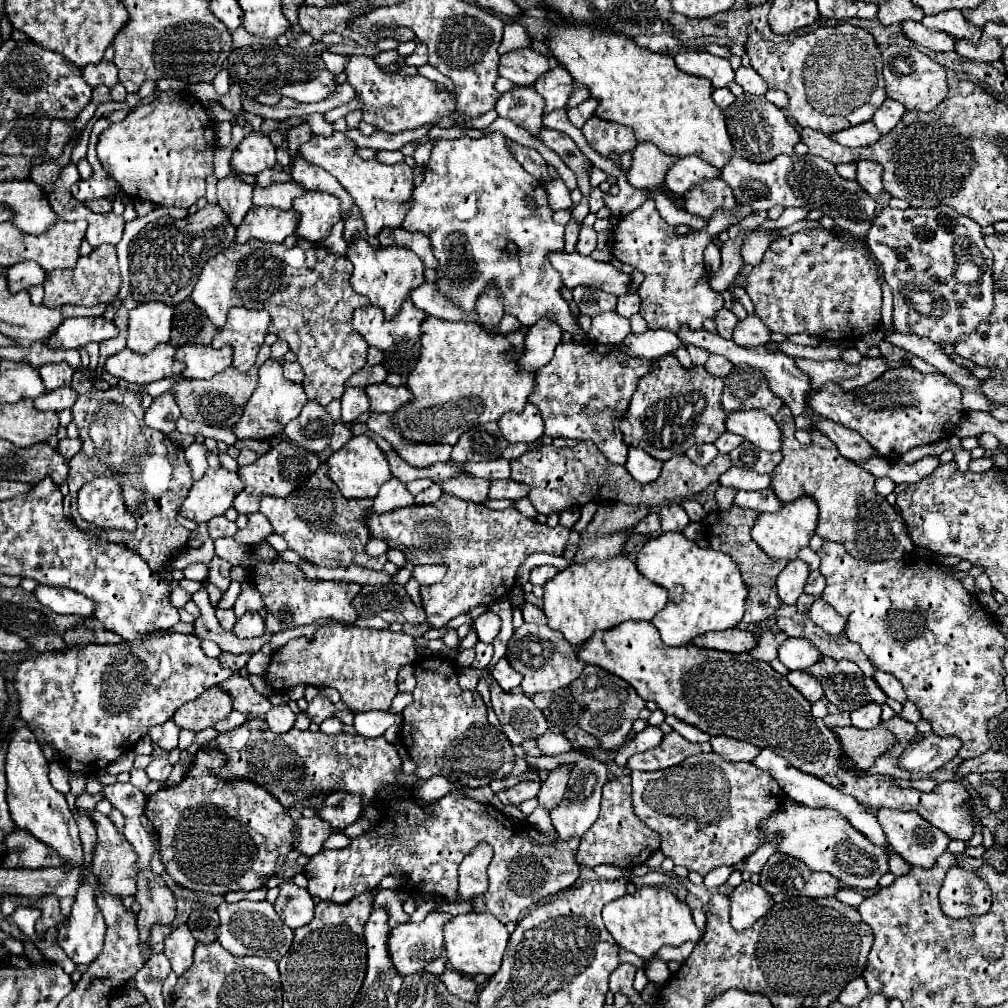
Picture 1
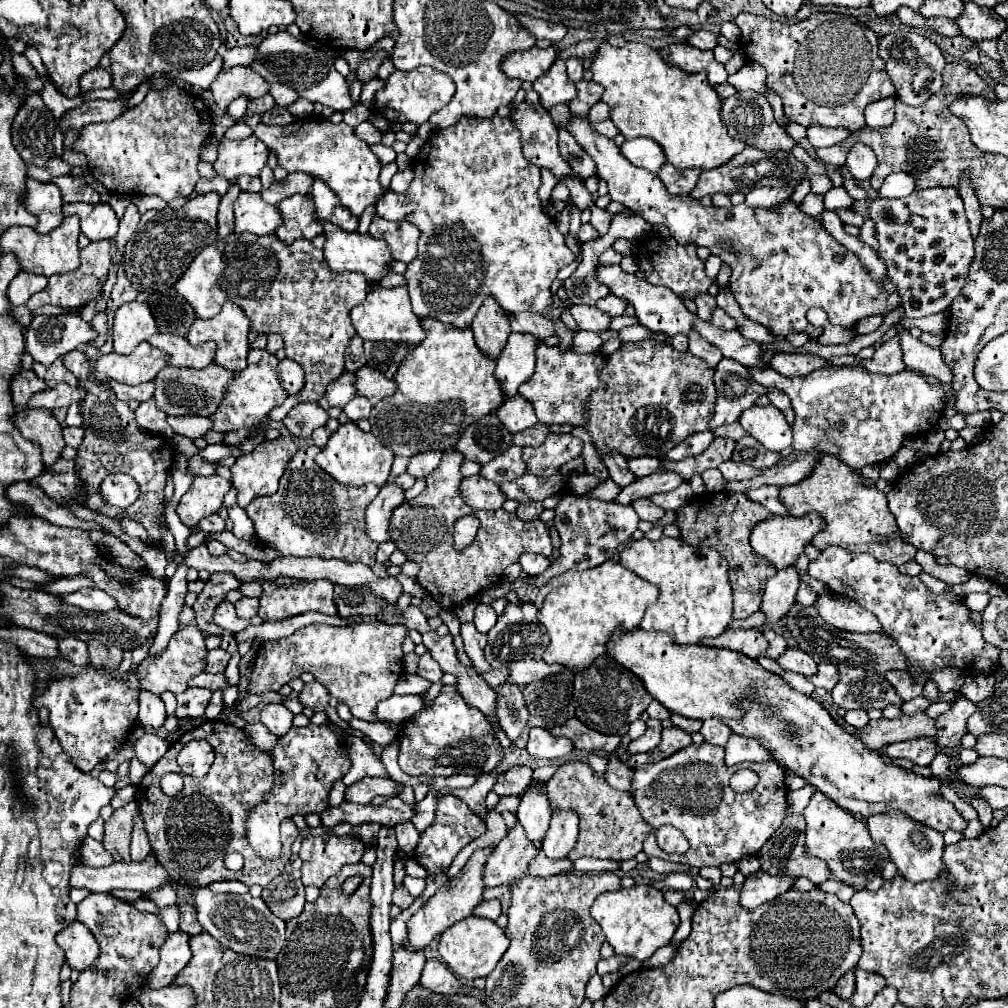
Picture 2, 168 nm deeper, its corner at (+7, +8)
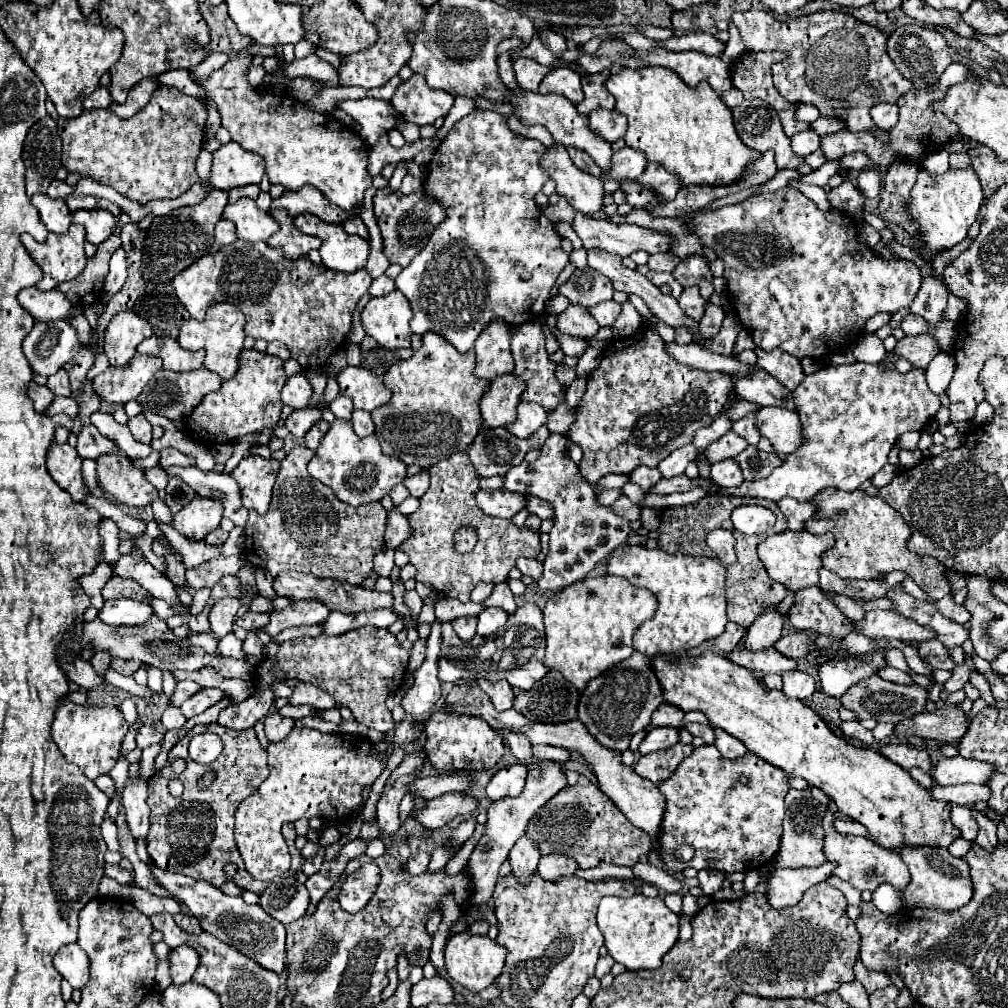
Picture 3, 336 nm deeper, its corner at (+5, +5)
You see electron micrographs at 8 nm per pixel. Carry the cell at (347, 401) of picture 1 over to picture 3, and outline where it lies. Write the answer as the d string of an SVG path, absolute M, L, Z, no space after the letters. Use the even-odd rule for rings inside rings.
M354 411L352 425L354 425L354 433L358 437L366 437L366 435L374 433L374 423L370 419L370 413L366 413L366 411Z

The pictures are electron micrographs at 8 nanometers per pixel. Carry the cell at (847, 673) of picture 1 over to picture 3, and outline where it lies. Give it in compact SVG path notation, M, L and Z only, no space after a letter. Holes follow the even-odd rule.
M868 677L866 681L860 681L858 685L854 685L854 689L850 689L850 693L846 693L846 697L842 697L842 705L846 709L852 709L858 719L874 719L876 723L884 721L884 723L898 723L904 719L912 719L918 713L926 713L926 699L928 699L928 689L922 685L898 685L898 683L890 683L876 677Z

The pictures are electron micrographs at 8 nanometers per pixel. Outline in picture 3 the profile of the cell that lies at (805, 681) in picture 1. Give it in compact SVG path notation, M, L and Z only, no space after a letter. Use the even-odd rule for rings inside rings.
M870 651L860 657L850 657L842 661L826 661L820 665L820 685L830 697L842 697L852 685L868 679L886 665L882 651Z

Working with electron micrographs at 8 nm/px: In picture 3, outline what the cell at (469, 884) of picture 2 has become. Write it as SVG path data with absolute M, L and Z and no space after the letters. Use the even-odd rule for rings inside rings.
M536 761L528 765L528 777L526 777L526 787L518 797L504 797L494 801L488 807L488 821L486 821L486 831L480 837L466 869L472 877L472 885L474 885L474 895L472 895L472 905L484 905L494 891L496 879L498 879L498 871L500 865L508 859L508 853L512 849L512 845L522 837L530 817L534 817L534 813L546 803L550 801L560 789L564 789L566 783L566 775L564 775L564 765L556 763L556 761Z

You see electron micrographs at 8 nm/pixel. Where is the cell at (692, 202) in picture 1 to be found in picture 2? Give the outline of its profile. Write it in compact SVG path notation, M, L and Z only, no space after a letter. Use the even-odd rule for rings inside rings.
M666 164L666 166L662 166L658 176L662 178L662 182L664 182L664 186L670 194L682 196L682 194L690 194L696 188L700 174L702 174L702 170L696 170L696 168L692 168L692 170L674 170L672 164Z

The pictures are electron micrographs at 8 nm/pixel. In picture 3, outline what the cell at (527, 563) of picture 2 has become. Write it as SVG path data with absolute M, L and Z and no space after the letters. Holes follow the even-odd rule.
M520 557L520 559L516 561L516 567L522 571L522 575L532 577L534 581L538 581L538 577L542 577L542 563L540 563L540 561L536 561L536 559Z

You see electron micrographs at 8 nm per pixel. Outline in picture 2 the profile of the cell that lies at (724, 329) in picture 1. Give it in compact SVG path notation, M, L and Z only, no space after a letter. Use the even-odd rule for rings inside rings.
M706 292L706 294L698 294L698 296L694 298L694 302L696 302L696 306L698 306L698 312L696 312L696 314L698 314L702 320L712 320L712 312L714 312L714 308L718 306L718 304L716 304L716 298Z

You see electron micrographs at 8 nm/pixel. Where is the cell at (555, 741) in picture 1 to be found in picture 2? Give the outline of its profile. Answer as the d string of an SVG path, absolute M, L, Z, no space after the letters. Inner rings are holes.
M530 728L530 740L526 750L534 758L564 758L572 752L572 740L568 738L556 738L544 728Z

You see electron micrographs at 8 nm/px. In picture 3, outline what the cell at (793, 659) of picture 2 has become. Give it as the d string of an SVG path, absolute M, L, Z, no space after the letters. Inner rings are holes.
M794 671L794 673L788 673L786 677L782 677L784 685L782 685L782 693L786 697L794 697L794 699L806 699L814 693L814 679L808 675L808 673L802 673L802 671Z

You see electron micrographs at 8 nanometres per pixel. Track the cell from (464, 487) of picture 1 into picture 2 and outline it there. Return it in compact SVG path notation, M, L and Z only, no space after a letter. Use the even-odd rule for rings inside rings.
M482 476L462 478L460 496L474 510L478 510L478 508L498 510L504 504L504 500L506 500L504 494L500 492L498 484L492 482L492 480L486 480Z

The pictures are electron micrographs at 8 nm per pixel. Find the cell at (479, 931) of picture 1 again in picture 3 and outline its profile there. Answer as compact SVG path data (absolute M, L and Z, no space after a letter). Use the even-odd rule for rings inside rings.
M468 931L452 935L444 947L444 961L446 961L446 971L450 979L470 989L472 993L486 989L500 977L502 967L504 967L504 957L506 957L506 949L502 949L498 943L494 943L488 937L472 935Z

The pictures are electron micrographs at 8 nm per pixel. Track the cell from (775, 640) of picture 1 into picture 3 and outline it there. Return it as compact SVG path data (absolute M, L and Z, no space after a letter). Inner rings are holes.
M792 631L790 635L780 637L778 643L774 645L774 649L780 651L782 655L790 657L790 659L800 661L800 659L808 657L808 653L812 651L812 639L804 631Z

